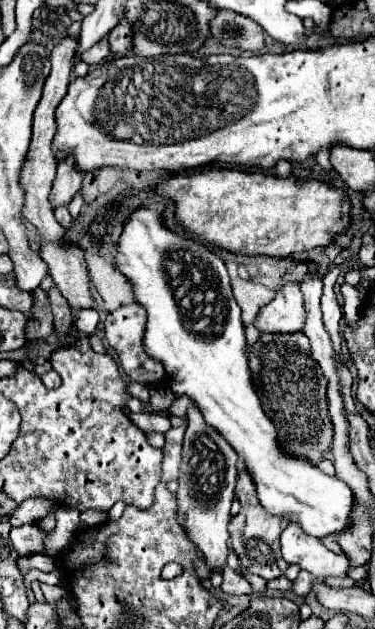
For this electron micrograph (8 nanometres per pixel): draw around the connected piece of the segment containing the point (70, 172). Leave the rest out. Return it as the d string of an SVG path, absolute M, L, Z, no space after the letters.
M71 158L57 160L57 176L53 182L51 196L49 196L53 208L57 208L61 204L69 204L73 194L79 188L81 188L81 174L79 174L79 170L75 170L75 162L71 162Z

